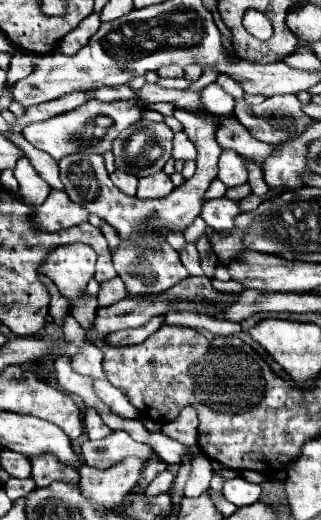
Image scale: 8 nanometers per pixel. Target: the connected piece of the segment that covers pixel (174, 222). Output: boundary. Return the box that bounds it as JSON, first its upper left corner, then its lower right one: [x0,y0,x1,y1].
[59,110,221,246]

